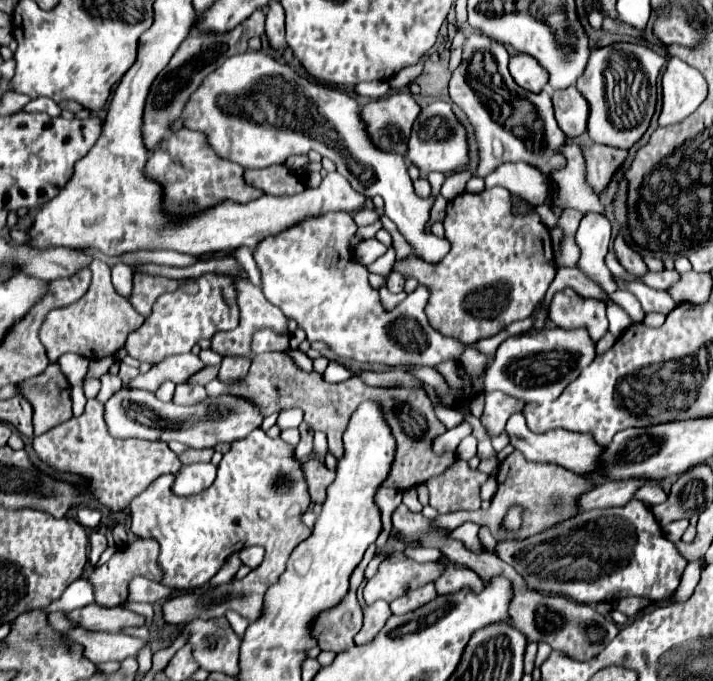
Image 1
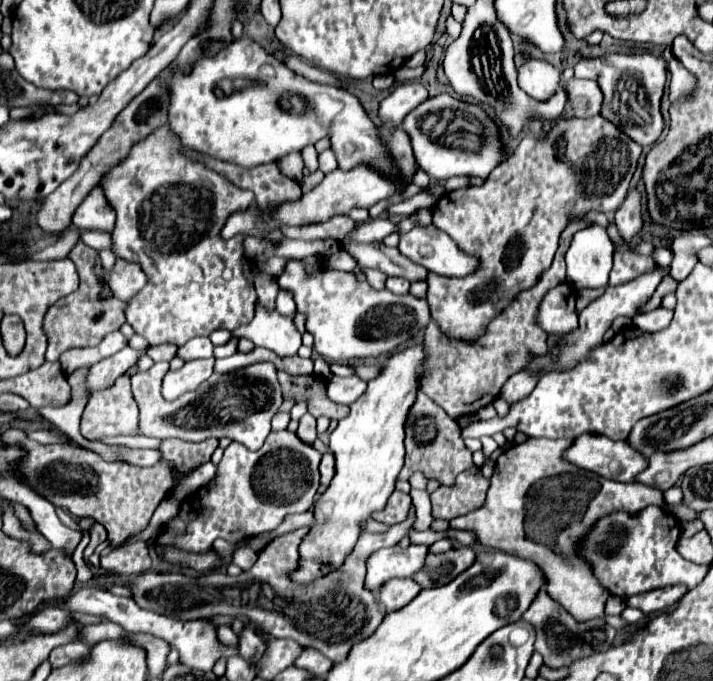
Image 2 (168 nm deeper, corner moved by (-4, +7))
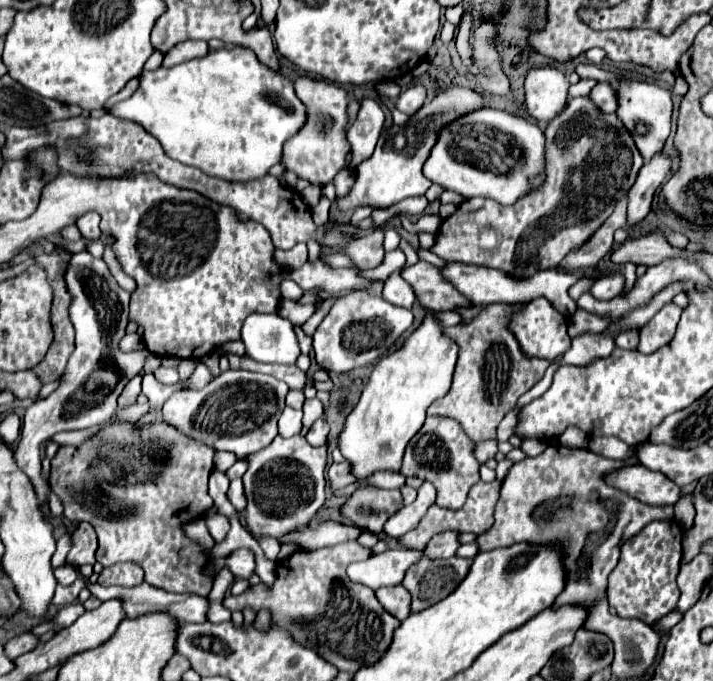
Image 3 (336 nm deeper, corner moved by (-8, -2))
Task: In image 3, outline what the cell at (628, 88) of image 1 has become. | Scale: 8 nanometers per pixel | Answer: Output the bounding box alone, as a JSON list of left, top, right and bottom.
[575,63,673,161]

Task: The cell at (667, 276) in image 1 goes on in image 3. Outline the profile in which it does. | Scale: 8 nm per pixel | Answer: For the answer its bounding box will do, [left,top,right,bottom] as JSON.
[591,271,625,301]

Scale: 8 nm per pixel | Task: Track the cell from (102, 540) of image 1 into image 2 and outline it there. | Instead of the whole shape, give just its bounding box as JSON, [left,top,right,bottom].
[83,524,107,560]

